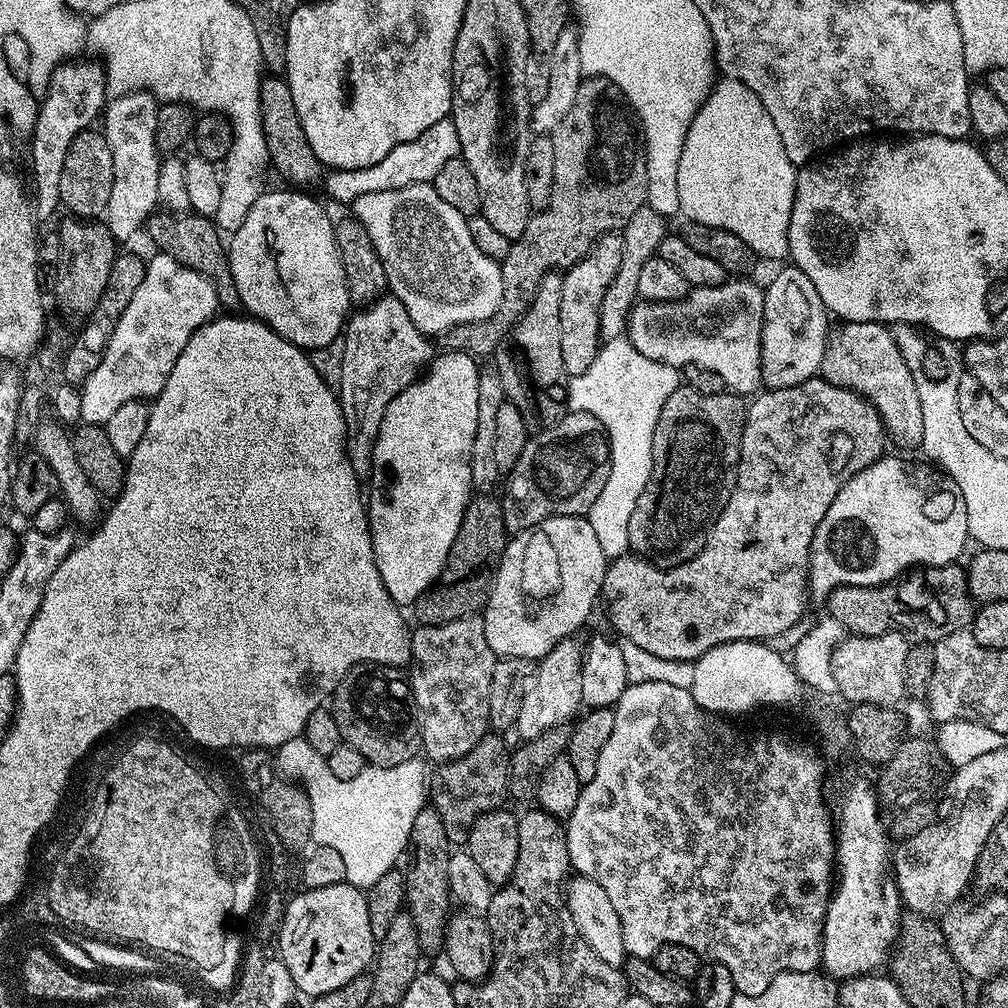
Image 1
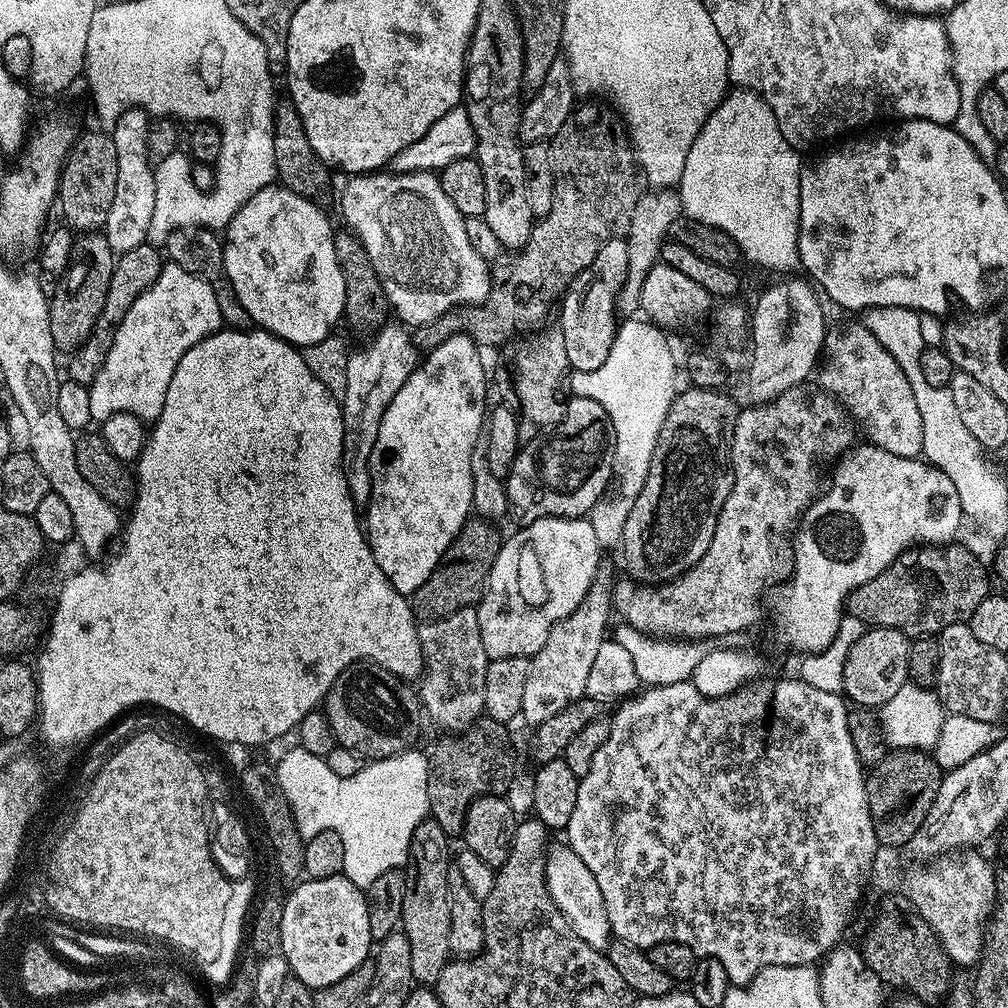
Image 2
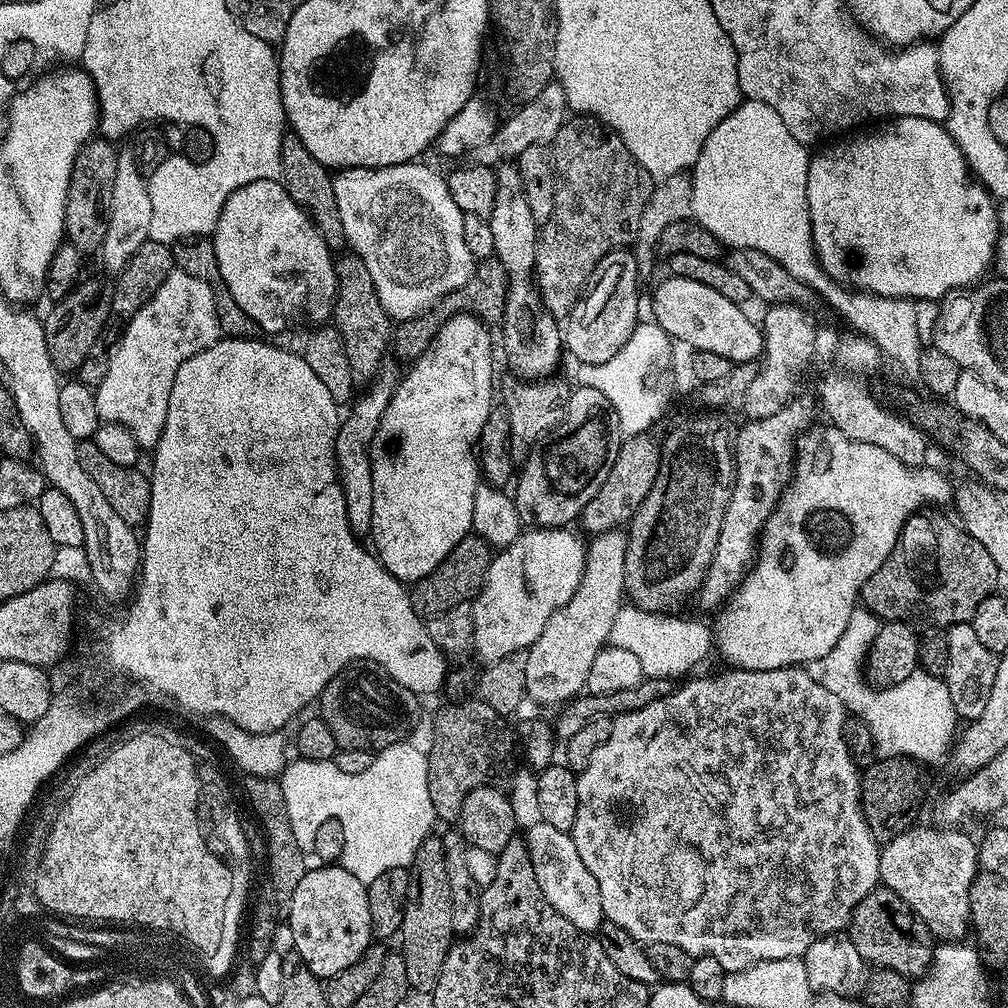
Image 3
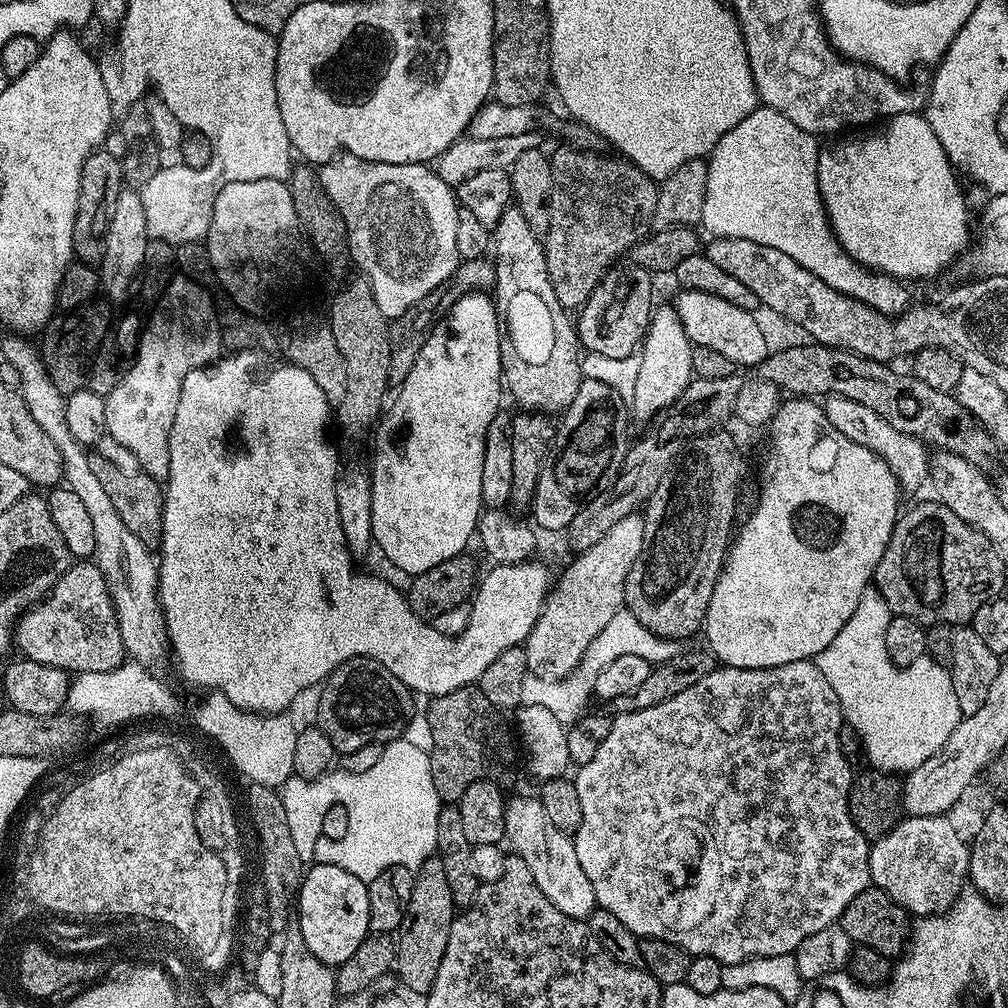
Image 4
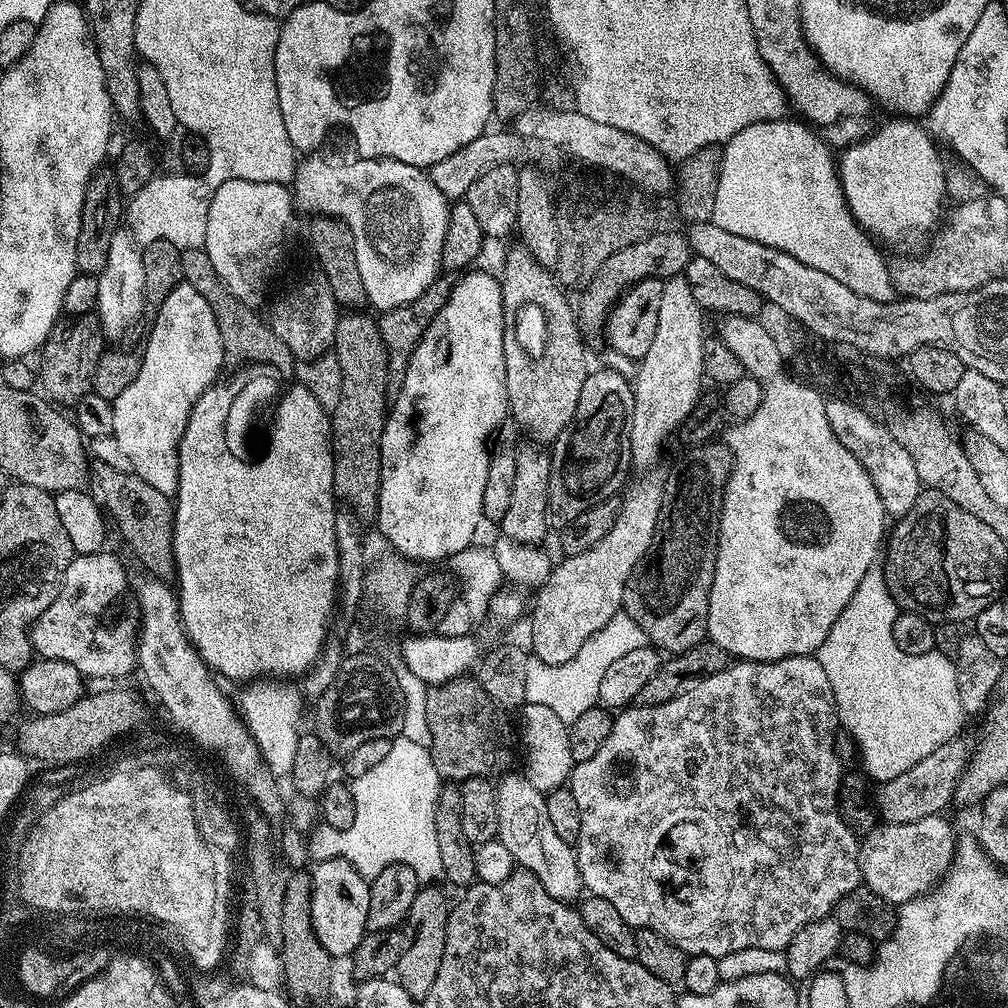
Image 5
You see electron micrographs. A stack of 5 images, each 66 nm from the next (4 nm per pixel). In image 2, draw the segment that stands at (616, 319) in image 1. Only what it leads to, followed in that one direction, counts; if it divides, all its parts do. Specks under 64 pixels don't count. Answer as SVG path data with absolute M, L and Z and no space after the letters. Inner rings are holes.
M648 190L634 206L634 214L630 214L626 250L626 278L616 295L616 310L621 317L632 318L640 312L640 299L642 298L642 282L646 282L646 274L660 260L660 251L669 239L672 224L681 219L682 209L679 195L672 190Z

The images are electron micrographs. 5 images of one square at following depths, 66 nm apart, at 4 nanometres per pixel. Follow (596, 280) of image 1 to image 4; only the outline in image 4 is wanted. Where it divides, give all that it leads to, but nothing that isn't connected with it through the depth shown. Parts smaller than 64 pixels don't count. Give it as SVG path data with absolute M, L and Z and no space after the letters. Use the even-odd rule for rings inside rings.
M631 262L625 268L613 266L605 272L600 285L590 294L590 298L579 309L575 317L576 335L580 337L580 346L585 353L605 356L615 360L627 360L637 355L648 332L648 323L652 321L653 273L647 268Z

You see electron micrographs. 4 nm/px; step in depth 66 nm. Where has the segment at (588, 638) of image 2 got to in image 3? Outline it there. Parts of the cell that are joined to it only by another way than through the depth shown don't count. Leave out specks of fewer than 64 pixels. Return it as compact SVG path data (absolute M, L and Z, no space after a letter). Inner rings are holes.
M615 530L591 537L586 548L582 582L566 606L562 606L546 622L542 634L526 650L526 693L540 706L572 700L585 691L590 665L608 644L610 626L625 603L626 550L628 537Z

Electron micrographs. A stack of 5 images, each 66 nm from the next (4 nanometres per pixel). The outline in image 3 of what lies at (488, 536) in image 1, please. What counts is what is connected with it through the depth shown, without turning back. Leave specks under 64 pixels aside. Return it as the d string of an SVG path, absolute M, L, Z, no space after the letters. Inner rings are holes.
M475 534L465 536L458 542L458 546L450 550L450 554L446 554L446 558L438 567L430 570L430 574L426 574L426 578L417 580L411 585L410 595L416 613L421 618L441 616L454 610L454 606L462 606L475 600L476 595L485 586L488 568L493 559L493 549L483 538Z

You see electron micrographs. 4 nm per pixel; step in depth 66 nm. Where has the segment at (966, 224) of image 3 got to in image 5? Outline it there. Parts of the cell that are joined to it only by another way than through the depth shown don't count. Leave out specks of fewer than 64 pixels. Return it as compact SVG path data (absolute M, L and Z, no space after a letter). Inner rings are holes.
M888 118L884 125L877 130L876 133L865 135L864 139L857 144L852 144L848 148L843 149L838 156L838 177L840 179L840 189L844 192L844 200L848 203L850 214L854 217L857 224L873 241L879 242L881 245L889 244L892 248L912 248L908 250L916 250L921 247L920 243L927 241L929 237L937 231L938 225L942 220L942 212L940 216L940 199L946 196L946 164L940 161L940 156L936 153L937 141L934 139L933 133L927 127L920 125L921 121L916 118Z

